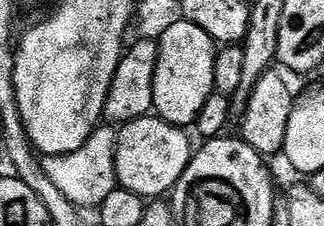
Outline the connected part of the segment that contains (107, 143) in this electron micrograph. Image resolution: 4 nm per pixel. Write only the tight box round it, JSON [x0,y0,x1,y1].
[41,126,118,210]

